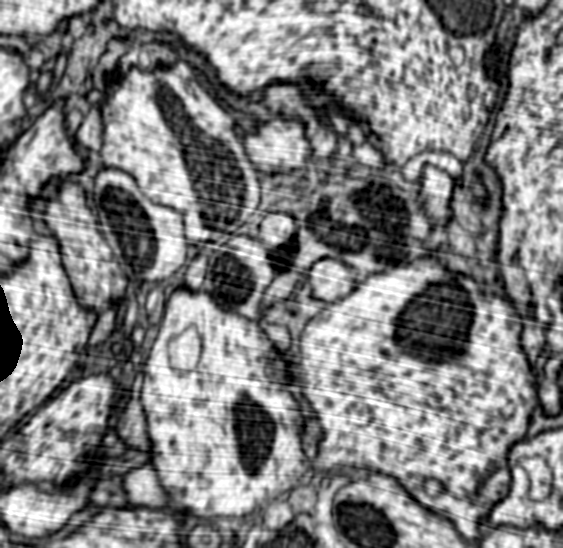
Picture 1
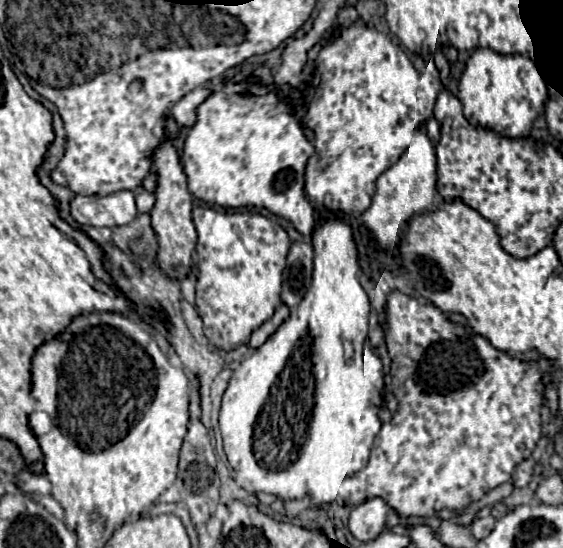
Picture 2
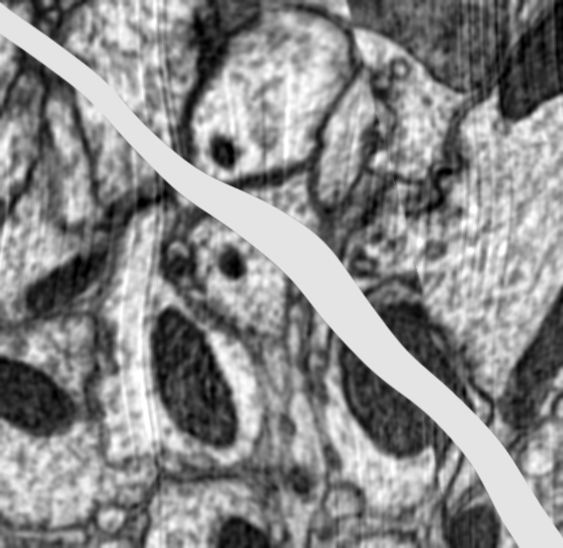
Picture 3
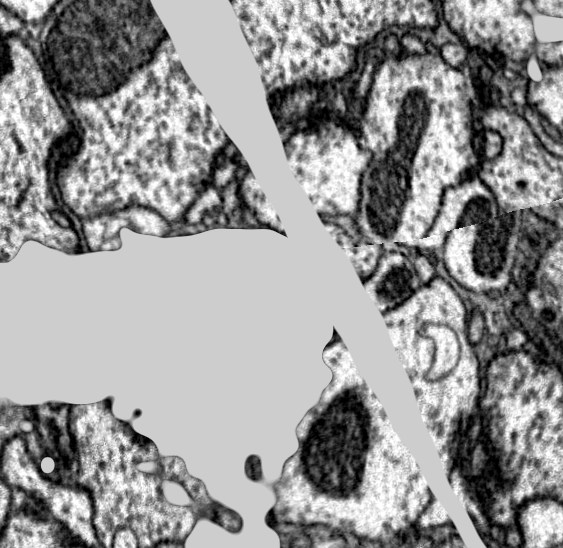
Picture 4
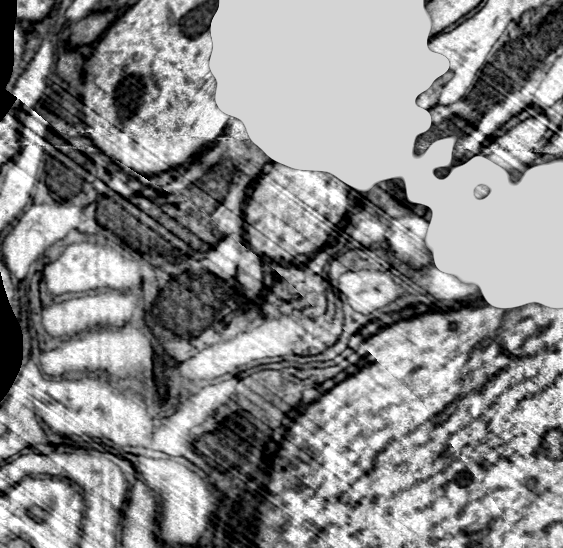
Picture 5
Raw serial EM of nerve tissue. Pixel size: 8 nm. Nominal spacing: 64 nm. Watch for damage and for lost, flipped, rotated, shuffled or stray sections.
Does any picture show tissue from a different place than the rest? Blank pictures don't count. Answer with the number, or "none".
5

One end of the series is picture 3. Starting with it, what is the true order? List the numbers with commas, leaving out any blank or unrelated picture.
3, 2, 4, 1

